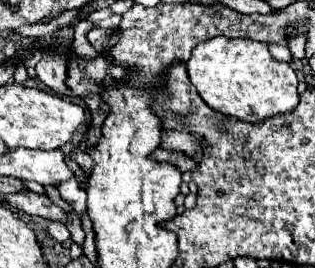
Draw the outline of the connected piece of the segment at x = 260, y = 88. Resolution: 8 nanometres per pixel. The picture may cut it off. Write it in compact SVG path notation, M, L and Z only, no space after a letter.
M213 37L199 43L185 63L187 75L201 99L219 113L259 123L279 113L289 113L299 103L297 75L289 63L271 57L265 43L253 39Z

